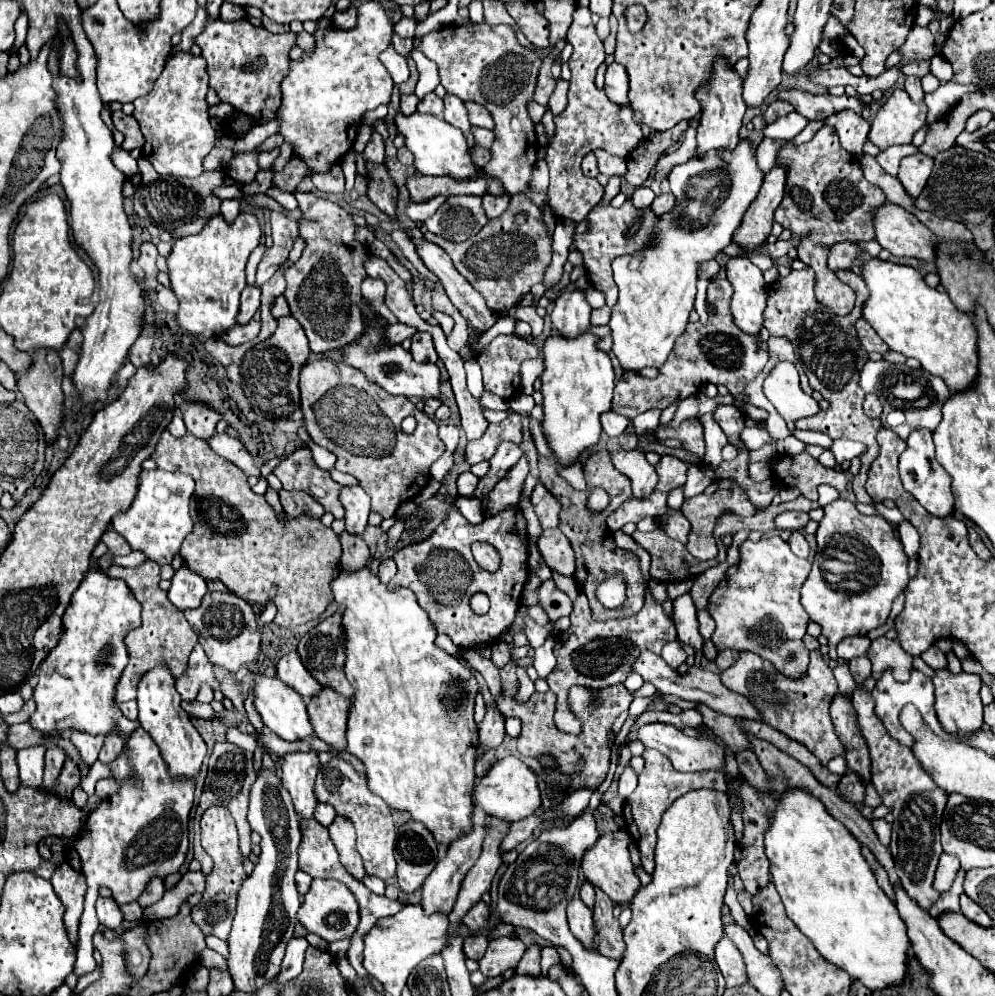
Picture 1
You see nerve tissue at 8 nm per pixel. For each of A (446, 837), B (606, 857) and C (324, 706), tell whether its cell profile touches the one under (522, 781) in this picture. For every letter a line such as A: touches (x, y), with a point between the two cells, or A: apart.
A: touches (472, 791)
B: apart
C: apart

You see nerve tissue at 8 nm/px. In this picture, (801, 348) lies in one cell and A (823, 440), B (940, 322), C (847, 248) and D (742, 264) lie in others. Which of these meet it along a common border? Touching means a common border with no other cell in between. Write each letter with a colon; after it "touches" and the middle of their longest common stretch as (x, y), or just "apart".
A: touches (816, 431)
B: touches (867, 294)
C: touches (842, 268)
D: touches (765, 306)

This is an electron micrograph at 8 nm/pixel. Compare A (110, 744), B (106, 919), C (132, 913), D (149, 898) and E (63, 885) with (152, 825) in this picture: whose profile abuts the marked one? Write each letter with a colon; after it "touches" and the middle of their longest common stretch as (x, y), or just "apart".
A: touches (114, 758)
B: touches (96, 909)
C: touches (128, 903)
D: touches (148, 884)
E: touches (83, 906)

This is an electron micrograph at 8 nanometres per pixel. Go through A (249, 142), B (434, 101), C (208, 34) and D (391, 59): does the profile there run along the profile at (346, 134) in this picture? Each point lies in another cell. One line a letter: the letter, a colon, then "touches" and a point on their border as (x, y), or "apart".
A: touches (278, 124)
B: apart
C: touches (281, 91)
D: touches (384, 65)

